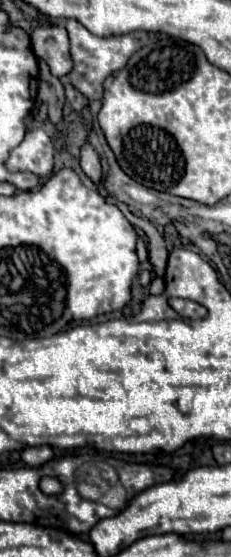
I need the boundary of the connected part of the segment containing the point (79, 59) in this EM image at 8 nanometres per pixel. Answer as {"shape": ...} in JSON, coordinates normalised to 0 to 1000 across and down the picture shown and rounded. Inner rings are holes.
{"shape":[[[329,34],[286,38],[286,56],[294,56],[294,66],[303,66],[303,99],[312,99],[312,110],[320,110],[320,124],[294,135],[294,142],[390,181],[442,178],[442,149],[450,149],[450,142],[468,135],[485,135],[494,127],[519,127],[545,117],[545,110],[563,106],[563,99],[589,88],[615,88],[641,77],[641,59],[632,56],[571,56],[571,59],[537,59],[537,63],[424,66],[424,63],[398,63]]]}

